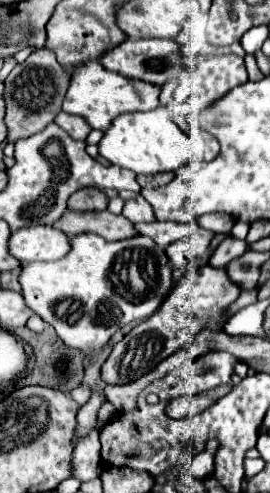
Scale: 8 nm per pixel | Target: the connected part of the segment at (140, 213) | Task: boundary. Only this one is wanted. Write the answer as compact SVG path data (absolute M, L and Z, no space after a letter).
M138 194L132 200L124 202L122 216L126 216L130 222L154 222L154 212L150 210L150 204Z

